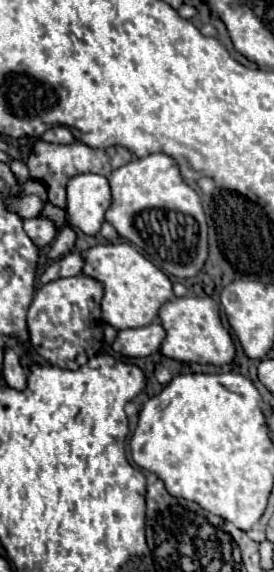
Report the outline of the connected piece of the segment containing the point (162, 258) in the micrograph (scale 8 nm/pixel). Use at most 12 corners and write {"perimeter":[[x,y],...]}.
{"perimeter":[[167,154],[113,170],[105,220],[163,272],[207,260],[197,192]]}

